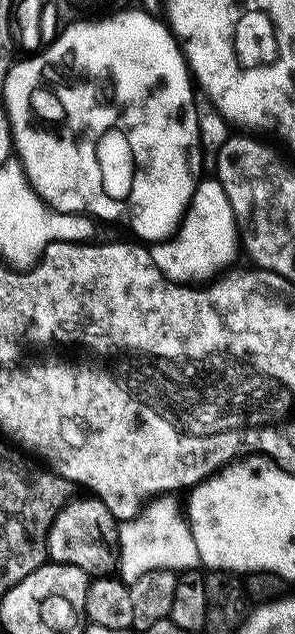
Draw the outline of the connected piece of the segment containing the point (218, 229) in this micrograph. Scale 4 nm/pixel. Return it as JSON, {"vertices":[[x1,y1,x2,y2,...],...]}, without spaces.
{"vertices":[[209,179,195,182,192,201,178,228,165,241,153,244,150,252,156,269,162,271,164,277,181,283,202,283,227,270,233,264,231,261,236,257,236,249,238,253,236,216,230,207,230,199,226,199,220,181]]}

